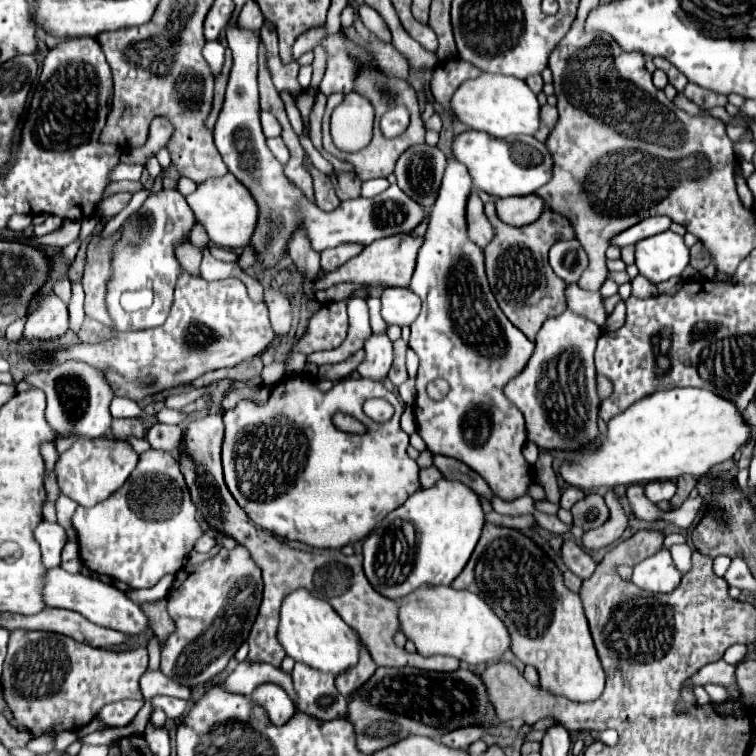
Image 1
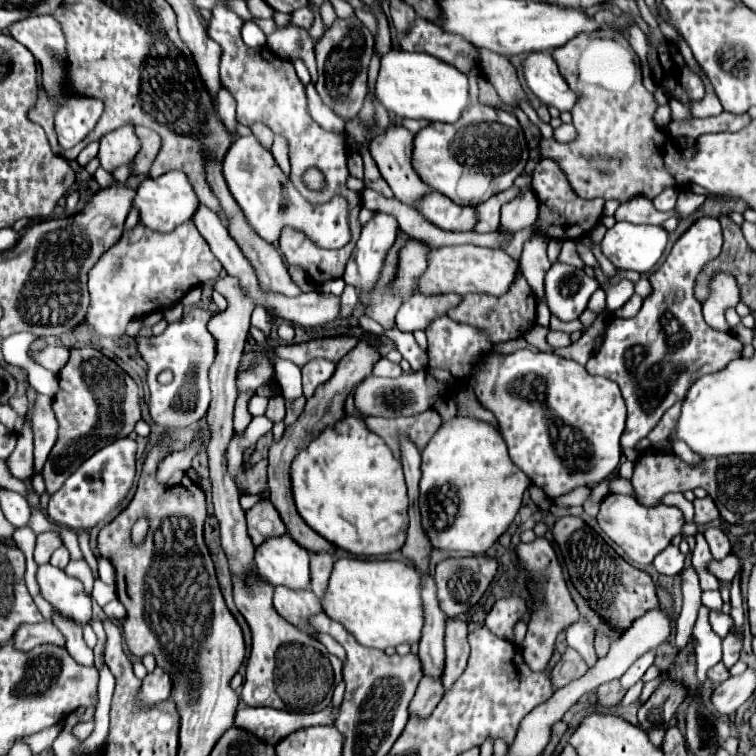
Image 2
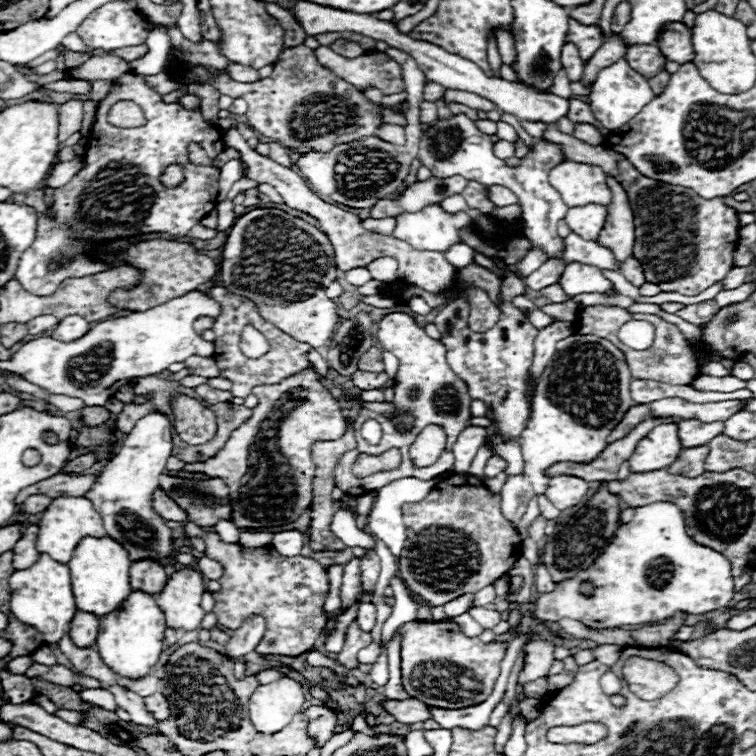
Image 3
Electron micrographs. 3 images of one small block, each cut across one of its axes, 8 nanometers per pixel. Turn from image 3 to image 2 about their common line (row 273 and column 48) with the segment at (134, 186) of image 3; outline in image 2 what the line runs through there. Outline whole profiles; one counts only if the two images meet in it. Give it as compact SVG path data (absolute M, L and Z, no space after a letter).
M32 16L30 20L20 20L18 24L14 24L14 28L10 28L10 34L20 44L24 44L34 54L34 58L40 62L40 66L42 66L42 86L44 86L46 94L56 104L54 120L56 120L56 134L58 134L60 146L62 148L76 146L96 126L104 104L98 98L82 96L82 94L78 94L78 92L74 92L70 88L68 70L64 68L66 62L68 62L66 38L64 38L64 32L60 28L60 22L54 20L54 16Z

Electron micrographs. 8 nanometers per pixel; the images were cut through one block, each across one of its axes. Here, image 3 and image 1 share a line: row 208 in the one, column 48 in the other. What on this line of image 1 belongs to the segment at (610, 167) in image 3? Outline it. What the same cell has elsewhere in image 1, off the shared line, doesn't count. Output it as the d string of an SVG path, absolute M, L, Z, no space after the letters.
M14 630L4 660L2 692L14 720L36 738L48 732L78 730L96 718L104 704L126 698L140 700L138 680L146 668L146 648L112 652L54 632Z

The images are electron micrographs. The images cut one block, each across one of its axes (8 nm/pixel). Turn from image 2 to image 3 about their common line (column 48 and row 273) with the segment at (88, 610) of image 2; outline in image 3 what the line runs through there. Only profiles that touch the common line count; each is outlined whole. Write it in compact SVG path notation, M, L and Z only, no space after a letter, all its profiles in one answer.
M580 262L568 264L560 286L568 296L578 296L584 292L608 292L610 288L614 288L614 284L602 274L600 268Z

